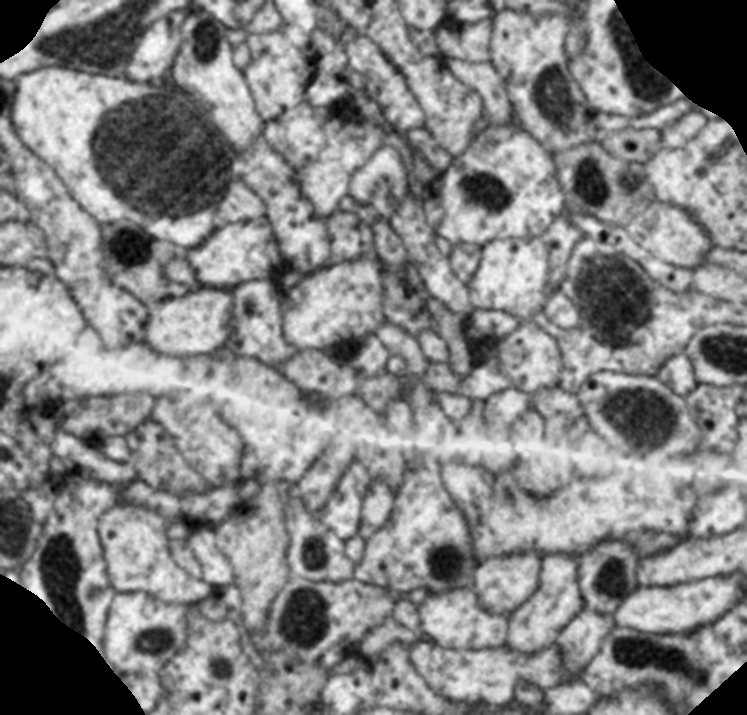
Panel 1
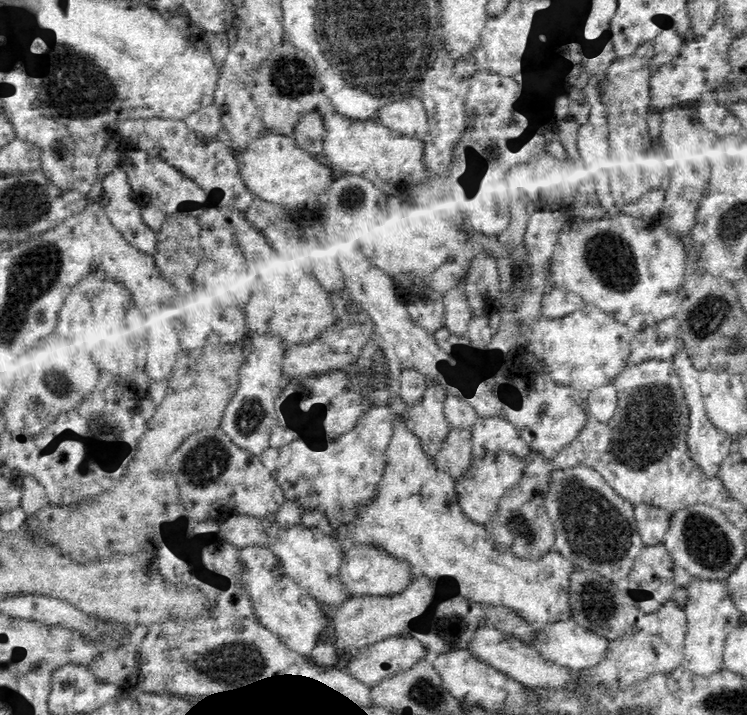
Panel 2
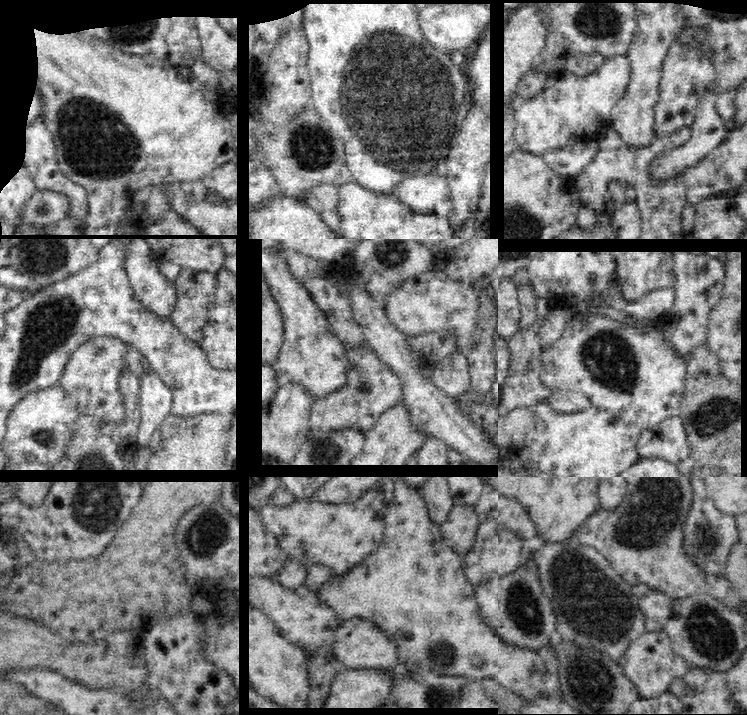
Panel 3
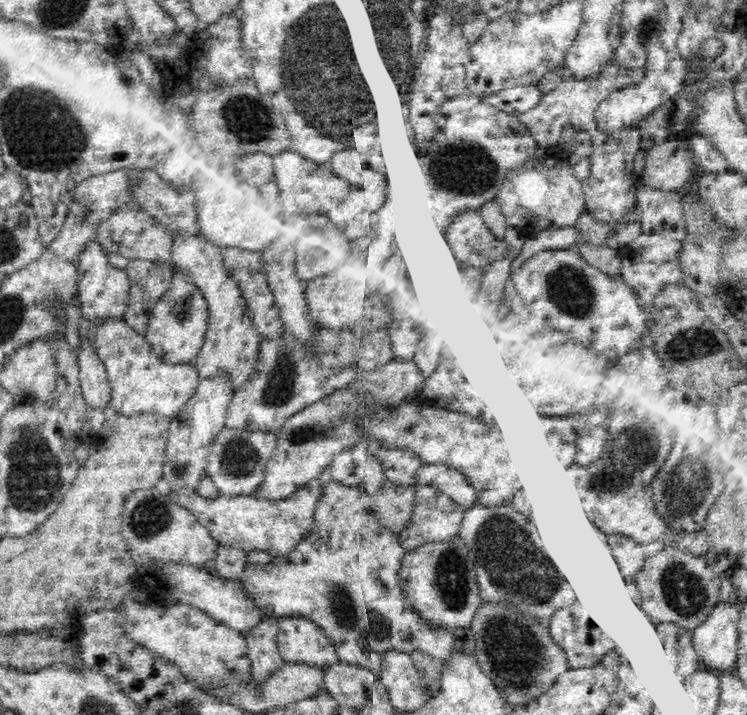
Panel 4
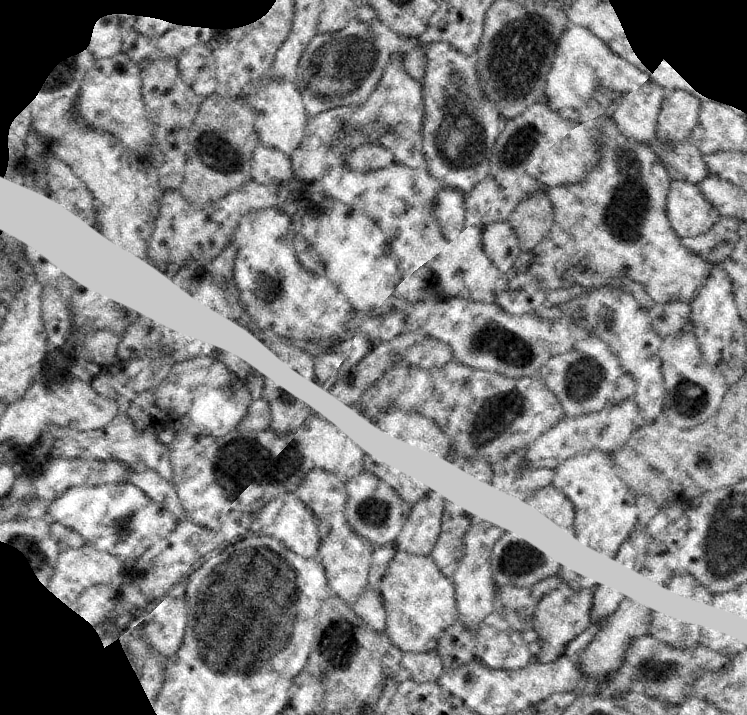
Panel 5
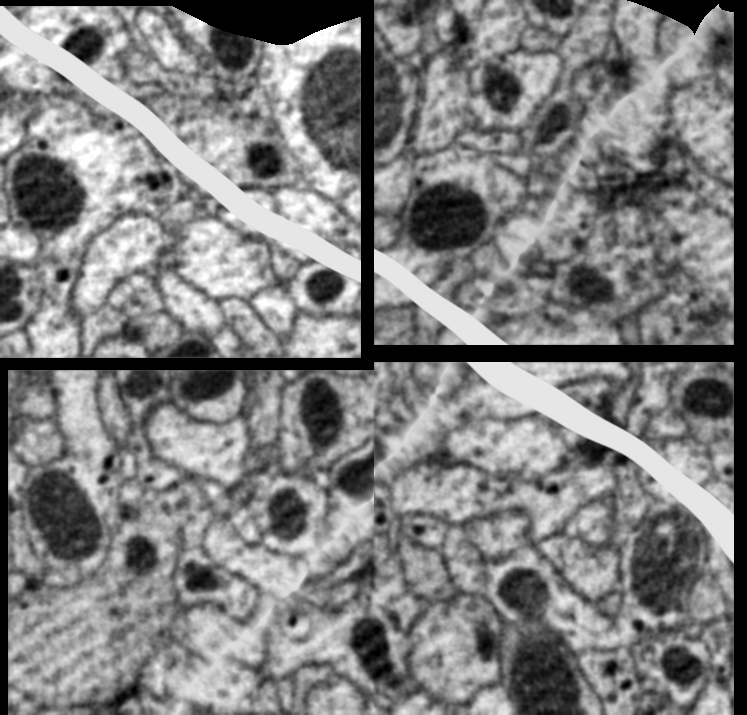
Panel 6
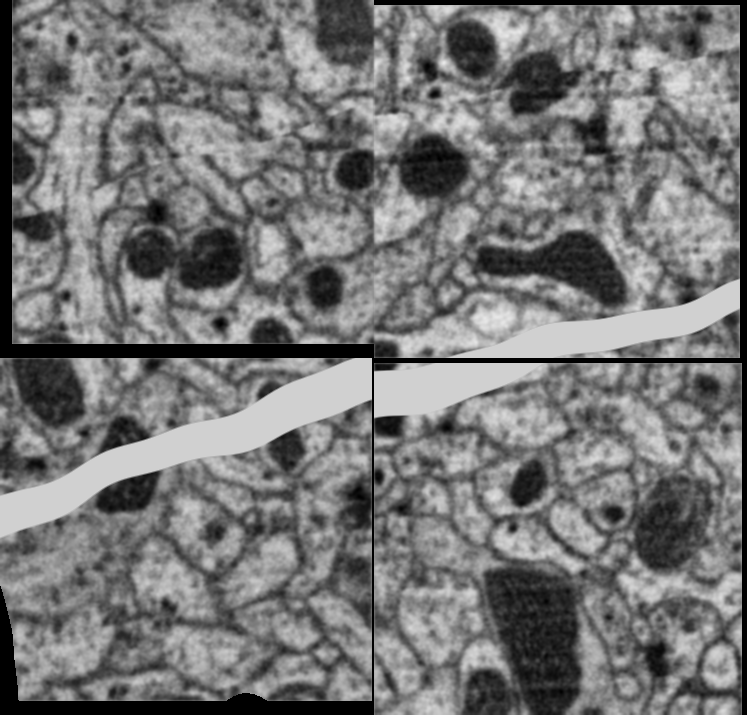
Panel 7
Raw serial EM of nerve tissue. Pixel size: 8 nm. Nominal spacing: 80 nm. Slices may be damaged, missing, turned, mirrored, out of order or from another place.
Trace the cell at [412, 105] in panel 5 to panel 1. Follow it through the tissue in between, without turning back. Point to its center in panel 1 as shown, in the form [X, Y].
[630, 322]

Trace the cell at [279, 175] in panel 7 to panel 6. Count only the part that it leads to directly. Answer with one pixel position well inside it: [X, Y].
[275, 305]

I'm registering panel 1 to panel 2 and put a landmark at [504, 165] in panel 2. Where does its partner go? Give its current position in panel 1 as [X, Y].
[344, 177]

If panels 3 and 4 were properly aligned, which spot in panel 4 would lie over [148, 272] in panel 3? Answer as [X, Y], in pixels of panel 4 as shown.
[94, 267]

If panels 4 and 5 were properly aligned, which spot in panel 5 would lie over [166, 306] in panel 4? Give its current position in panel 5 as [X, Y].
[527, 573]

